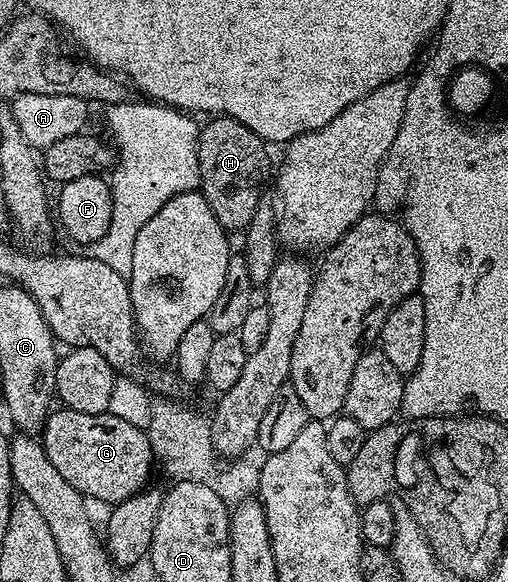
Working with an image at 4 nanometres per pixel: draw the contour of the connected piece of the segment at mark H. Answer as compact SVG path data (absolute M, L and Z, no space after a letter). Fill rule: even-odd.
M213 116L200 127L198 142L199 193L205 197L215 220L227 232L244 231L255 216L255 208L263 201L261 189L269 170L267 144L251 128L233 118Z

